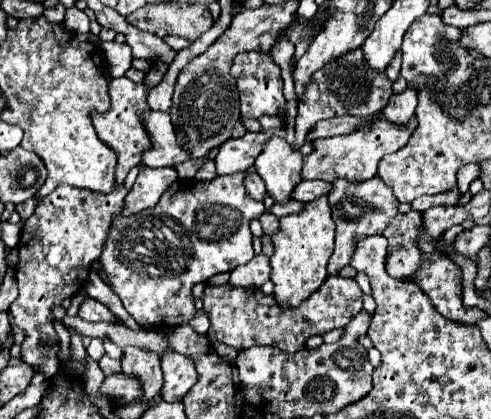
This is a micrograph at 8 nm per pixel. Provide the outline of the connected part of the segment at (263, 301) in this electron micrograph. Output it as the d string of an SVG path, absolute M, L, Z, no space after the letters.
M328 276L320 290L312 298L304 300L300 308L280 308L274 296L264 296L260 288L238 288L232 284L206 286L204 310L210 314L210 340L218 340L236 350L246 350L256 344L280 348L284 352L296 352L304 348L308 336L324 334L334 328L344 328L348 320L362 310L362 290L352 278Z

